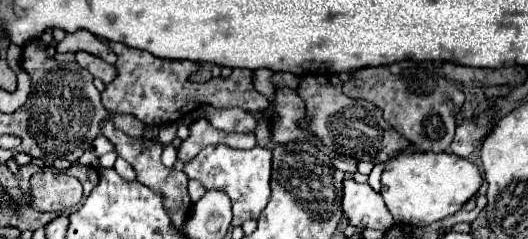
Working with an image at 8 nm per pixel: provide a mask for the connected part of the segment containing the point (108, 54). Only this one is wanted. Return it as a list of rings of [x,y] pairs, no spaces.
[[[76,31],[76,33],[68,33],[64,41],[58,43],[58,53],[78,53],[78,51],[86,51],[92,53],[96,57],[102,57],[102,61],[108,61],[110,65],[116,63],[116,53],[112,53],[112,49],[100,41],[98,37],[94,37],[88,31]]]

